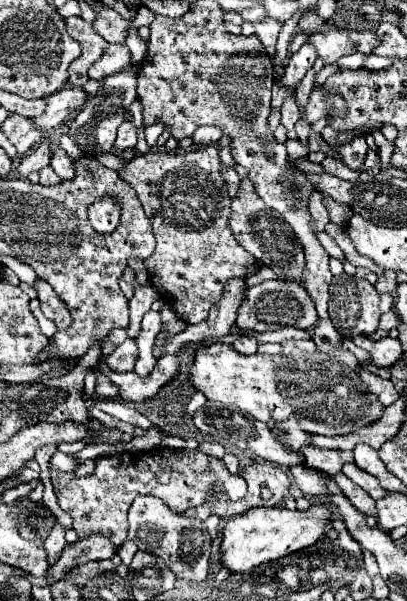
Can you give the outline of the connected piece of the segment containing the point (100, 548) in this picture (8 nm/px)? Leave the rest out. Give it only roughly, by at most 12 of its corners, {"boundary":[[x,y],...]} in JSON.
{"boundary":[[92,533],[67,544],[50,575],[60,579],[70,567],[90,559],[112,559],[116,545]]}

